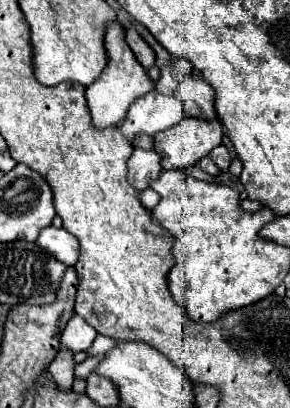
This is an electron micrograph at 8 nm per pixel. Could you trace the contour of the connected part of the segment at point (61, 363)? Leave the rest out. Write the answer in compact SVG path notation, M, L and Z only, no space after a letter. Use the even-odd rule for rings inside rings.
M60 343L60 353L56 355L56 359L50 363L48 371L54 377L54 381L62 387L62 389L70 389L72 381L74 381L74 353L68 351L62 343Z

